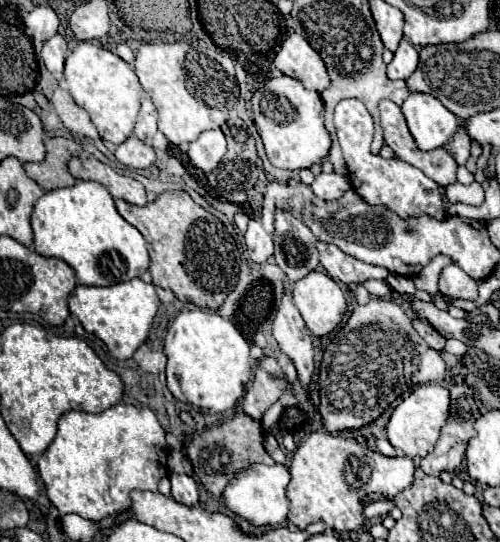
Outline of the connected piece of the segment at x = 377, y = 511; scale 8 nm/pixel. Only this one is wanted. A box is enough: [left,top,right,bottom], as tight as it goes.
[363,501,393,519]

